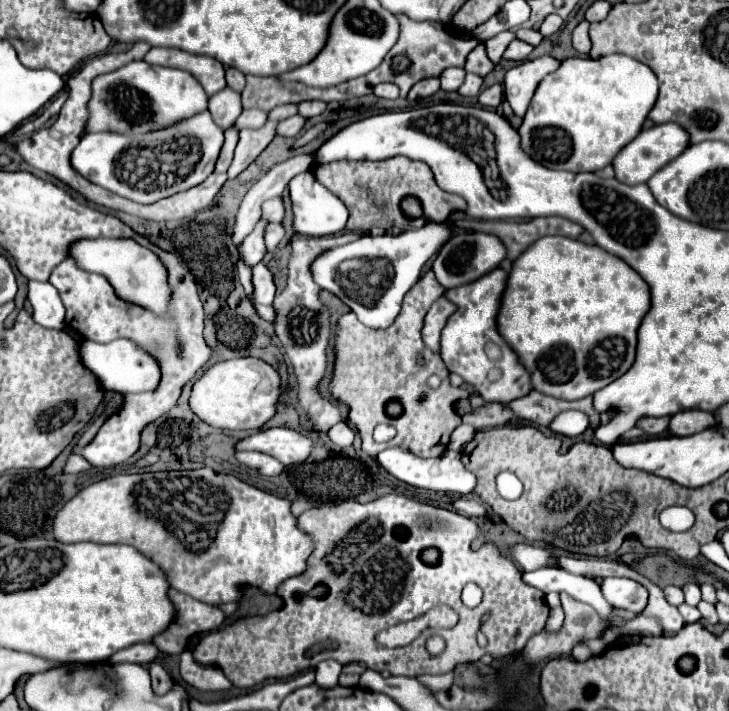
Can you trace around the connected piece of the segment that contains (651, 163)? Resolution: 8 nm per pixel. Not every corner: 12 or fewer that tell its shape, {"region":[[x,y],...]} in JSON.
{"region":[[678,124],[642,130],[612,160],[624,184],[648,178],[688,146]]}

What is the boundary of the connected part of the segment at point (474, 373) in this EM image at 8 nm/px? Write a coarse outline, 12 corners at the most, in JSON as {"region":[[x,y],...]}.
{"region":[[508,274],[444,292],[442,360],[488,402],[532,390],[496,330]]}

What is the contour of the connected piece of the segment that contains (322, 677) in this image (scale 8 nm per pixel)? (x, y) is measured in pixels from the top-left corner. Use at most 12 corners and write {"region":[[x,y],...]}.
{"region":[[336,660],[316,666],[316,684],[332,688],[338,684],[342,666]]}

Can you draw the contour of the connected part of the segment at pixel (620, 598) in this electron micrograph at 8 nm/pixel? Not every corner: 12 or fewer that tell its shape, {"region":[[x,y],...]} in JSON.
{"region":[[604,578],[604,598],[630,612],[642,612],[644,586],[628,578]]}

